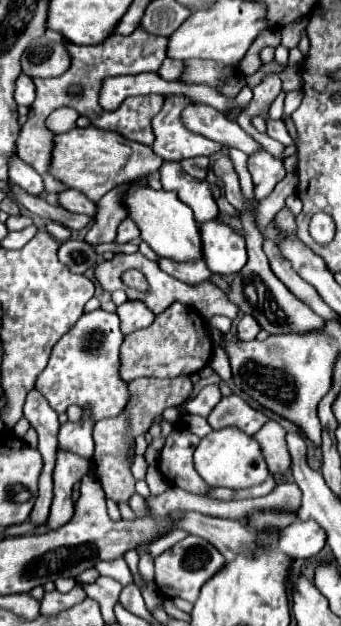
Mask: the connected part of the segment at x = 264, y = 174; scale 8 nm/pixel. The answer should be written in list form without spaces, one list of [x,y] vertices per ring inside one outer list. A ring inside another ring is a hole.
[[[261,152],[261,154],[253,154],[247,160],[247,170],[251,172],[253,184],[255,184],[255,200],[263,200],[267,198],[275,184],[279,180],[285,178],[285,166],[283,166],[283,158],[275,158],[269,152]]]

